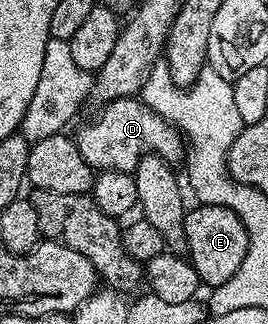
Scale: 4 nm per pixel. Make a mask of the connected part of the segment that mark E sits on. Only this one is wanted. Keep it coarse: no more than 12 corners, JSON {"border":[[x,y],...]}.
{"border":[[230,206],[183,217],[186,257],[204,287],[225,284],[249,248]]}

